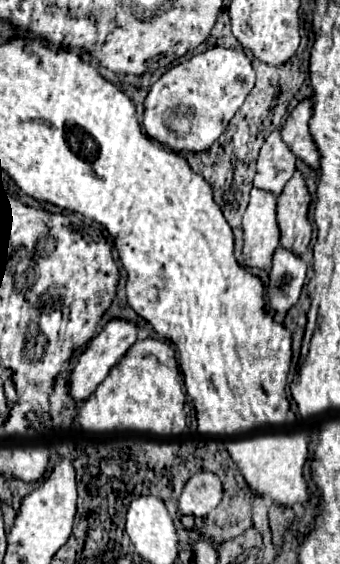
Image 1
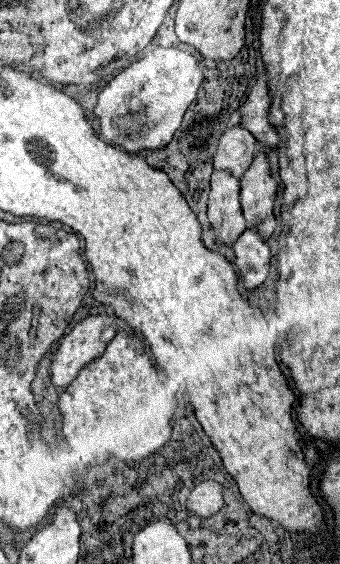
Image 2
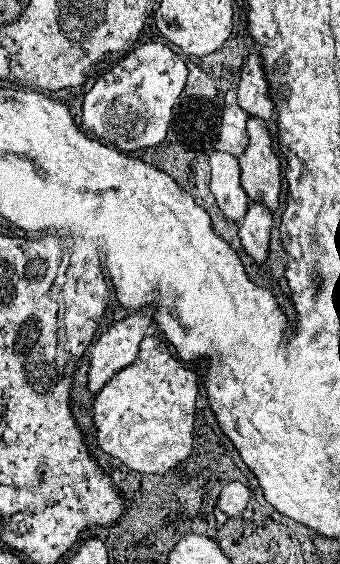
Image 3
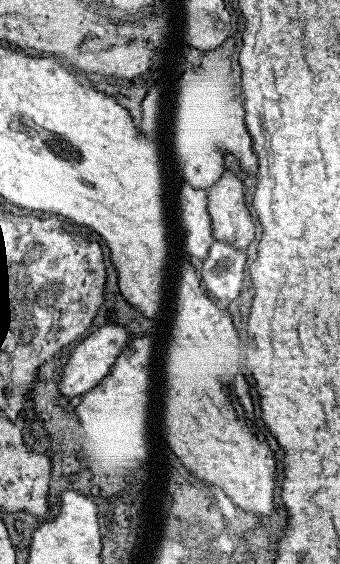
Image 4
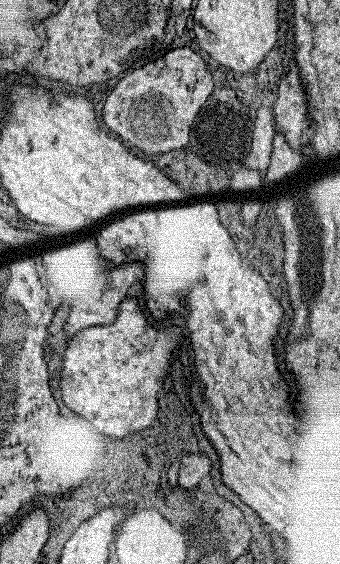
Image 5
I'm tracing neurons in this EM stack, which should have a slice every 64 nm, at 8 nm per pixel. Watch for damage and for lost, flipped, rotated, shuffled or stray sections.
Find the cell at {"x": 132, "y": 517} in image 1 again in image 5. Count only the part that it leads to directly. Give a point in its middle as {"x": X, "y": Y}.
{"x": 151, "y": 551}

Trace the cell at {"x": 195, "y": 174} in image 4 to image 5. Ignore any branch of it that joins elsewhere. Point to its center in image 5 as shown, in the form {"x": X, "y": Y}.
{"x": 258, "y": 159}

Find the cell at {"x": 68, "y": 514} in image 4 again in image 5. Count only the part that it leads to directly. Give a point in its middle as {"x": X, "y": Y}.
{"x": 20, "y": 551}

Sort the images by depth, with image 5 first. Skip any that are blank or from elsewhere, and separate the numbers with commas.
5, 3, 2, 1, 4

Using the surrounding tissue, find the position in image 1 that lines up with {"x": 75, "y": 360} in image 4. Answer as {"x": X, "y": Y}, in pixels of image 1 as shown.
{"x": 77, "y": 367}

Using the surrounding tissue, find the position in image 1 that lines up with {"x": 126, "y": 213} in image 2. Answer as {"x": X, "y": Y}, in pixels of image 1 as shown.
{"x": 165, "y": 220}

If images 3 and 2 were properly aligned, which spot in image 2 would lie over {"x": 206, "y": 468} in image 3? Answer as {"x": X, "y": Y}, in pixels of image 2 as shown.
{"x": 185, "y": 460}

